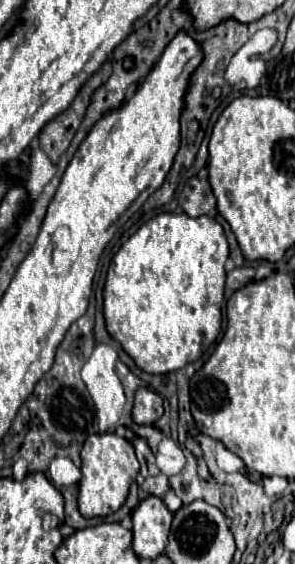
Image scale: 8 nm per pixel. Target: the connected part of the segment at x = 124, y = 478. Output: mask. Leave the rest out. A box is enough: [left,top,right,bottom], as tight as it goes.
[78,433,140,519]

